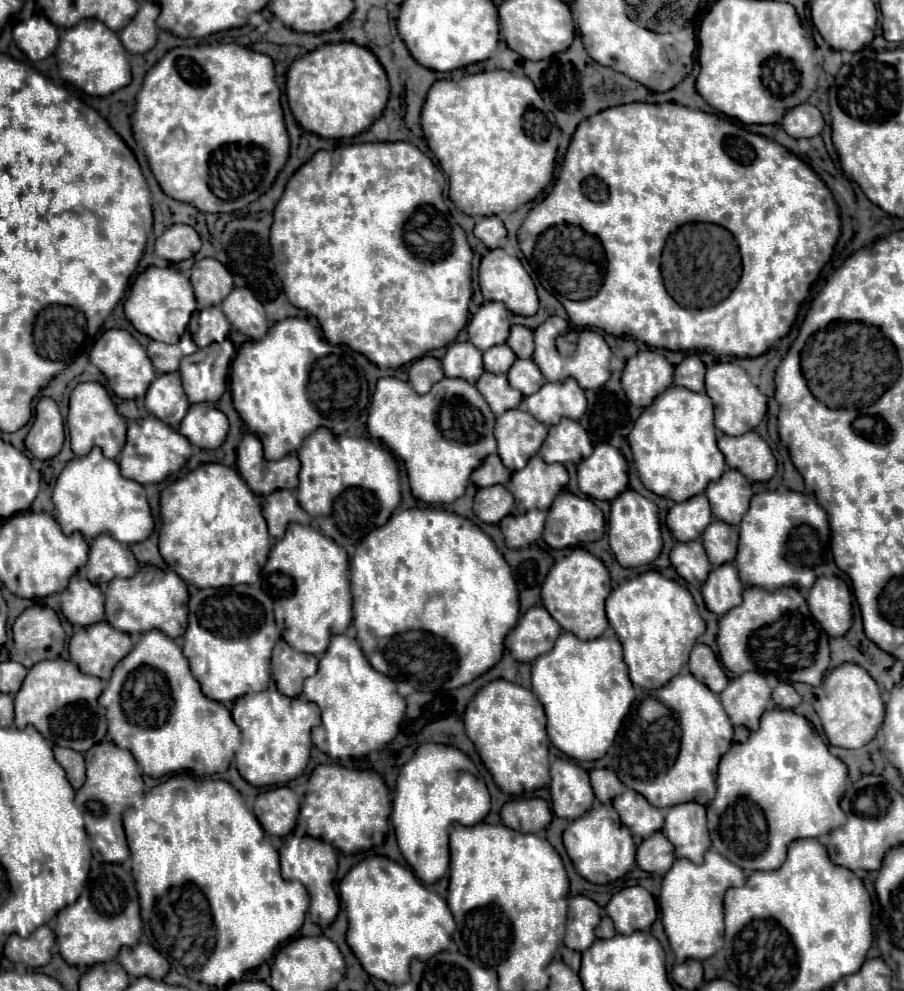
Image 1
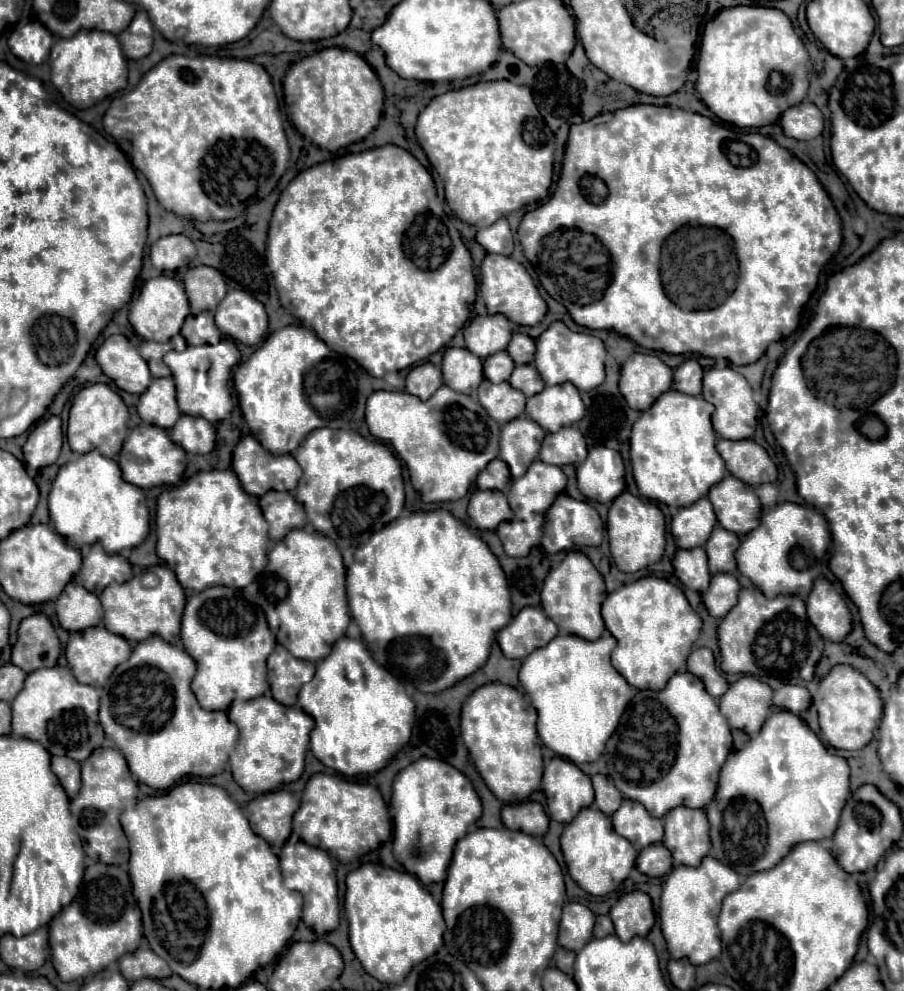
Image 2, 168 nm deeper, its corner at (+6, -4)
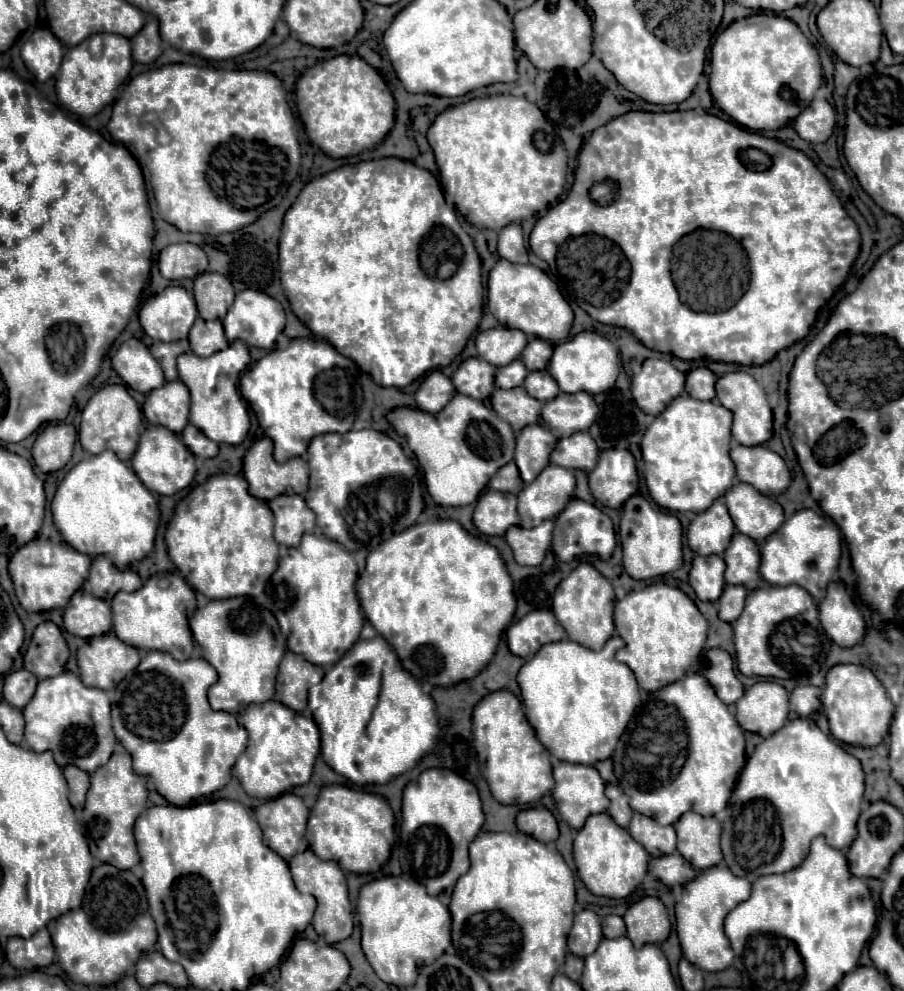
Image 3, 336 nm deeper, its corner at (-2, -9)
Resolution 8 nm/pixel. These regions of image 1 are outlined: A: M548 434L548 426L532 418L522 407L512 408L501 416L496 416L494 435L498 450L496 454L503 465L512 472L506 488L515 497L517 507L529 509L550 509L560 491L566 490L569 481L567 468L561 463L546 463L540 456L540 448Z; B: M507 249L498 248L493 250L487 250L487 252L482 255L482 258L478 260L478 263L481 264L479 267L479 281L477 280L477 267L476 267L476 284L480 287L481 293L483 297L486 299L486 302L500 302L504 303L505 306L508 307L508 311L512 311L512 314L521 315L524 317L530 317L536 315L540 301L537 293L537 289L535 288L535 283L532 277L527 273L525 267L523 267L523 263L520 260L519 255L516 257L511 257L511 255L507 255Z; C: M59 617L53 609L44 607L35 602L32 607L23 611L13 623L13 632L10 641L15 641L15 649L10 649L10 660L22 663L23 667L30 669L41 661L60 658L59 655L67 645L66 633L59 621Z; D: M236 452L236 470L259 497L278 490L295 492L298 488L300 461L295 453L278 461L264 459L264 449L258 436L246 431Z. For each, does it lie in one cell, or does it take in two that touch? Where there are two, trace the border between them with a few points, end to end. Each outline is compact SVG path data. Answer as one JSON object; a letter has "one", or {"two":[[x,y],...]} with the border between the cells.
{"A":{"two":[[538,453],[533,454],[526,461],[525,466],[512,472]]},"B":"one","C":"one","D":"one"}

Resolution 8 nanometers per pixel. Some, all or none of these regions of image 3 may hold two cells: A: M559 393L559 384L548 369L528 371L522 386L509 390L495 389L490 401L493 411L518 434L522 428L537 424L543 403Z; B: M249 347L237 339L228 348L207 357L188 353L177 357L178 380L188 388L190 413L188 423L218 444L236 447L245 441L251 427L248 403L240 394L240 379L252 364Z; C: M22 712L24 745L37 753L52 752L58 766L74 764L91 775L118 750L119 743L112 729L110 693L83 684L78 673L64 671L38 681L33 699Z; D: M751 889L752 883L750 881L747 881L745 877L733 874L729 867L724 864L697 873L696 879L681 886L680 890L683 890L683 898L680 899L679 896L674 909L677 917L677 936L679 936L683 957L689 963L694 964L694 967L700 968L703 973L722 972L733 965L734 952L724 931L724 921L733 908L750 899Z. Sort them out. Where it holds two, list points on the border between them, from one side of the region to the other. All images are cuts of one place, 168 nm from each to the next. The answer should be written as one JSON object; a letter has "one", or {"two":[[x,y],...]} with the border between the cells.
{"A":{"two":[[521,386],[531,395],[542,403]]},"B":"one","C":"one","D":"one"}

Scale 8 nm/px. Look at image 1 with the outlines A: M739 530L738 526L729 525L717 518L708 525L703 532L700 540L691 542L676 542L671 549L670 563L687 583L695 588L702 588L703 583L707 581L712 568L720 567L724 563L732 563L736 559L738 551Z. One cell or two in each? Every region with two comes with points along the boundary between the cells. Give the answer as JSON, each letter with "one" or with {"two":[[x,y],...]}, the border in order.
{"A":{"two":[[700,539],[706,553],[712,567]]}}

